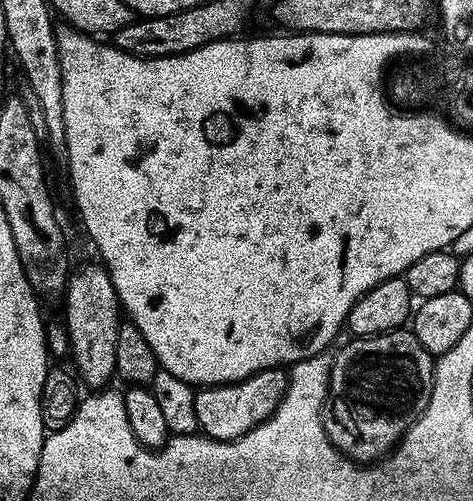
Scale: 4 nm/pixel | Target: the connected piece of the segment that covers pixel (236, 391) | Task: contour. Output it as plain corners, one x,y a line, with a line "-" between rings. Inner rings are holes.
283,367
264,369
244,381
199,389
194,395
194,410
199,431
217,442
233,442
274,414
285,398
287,371

